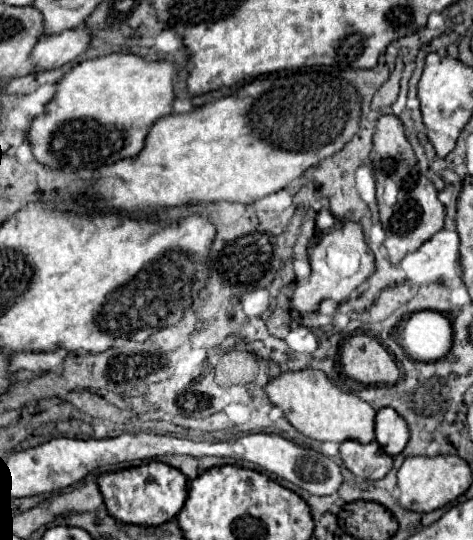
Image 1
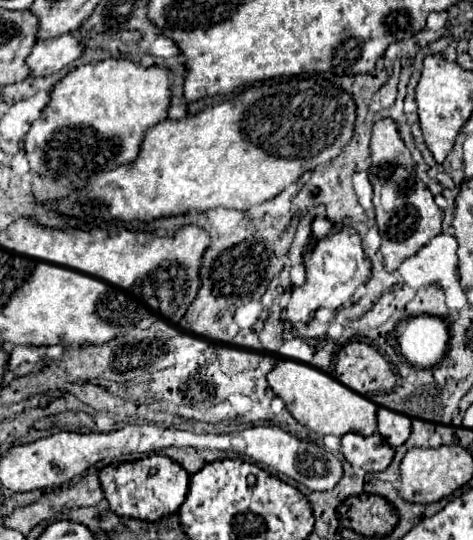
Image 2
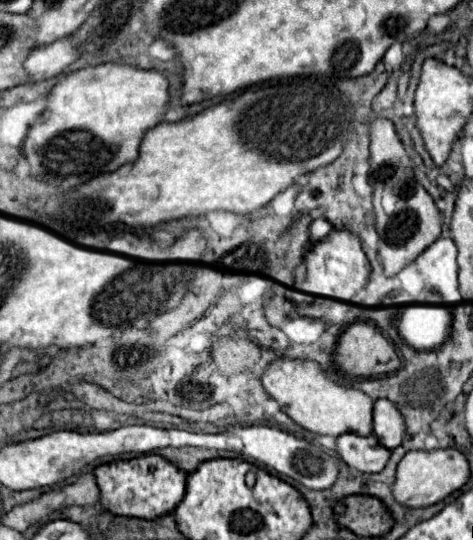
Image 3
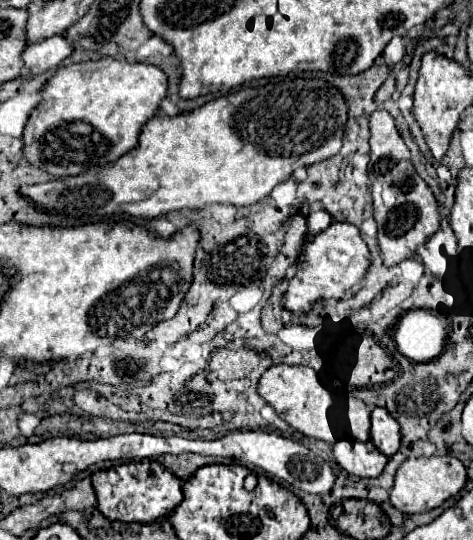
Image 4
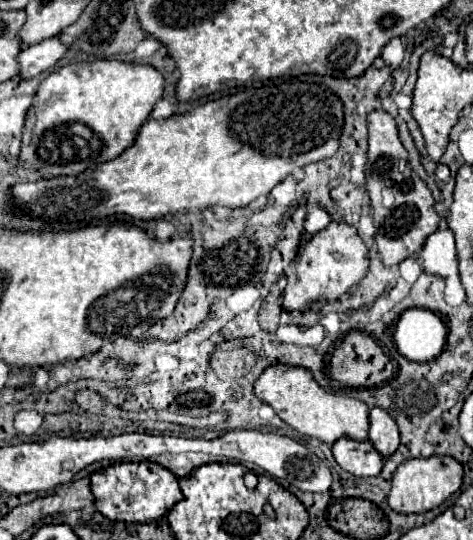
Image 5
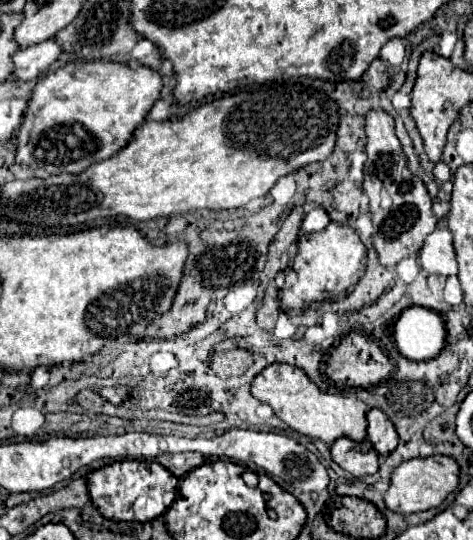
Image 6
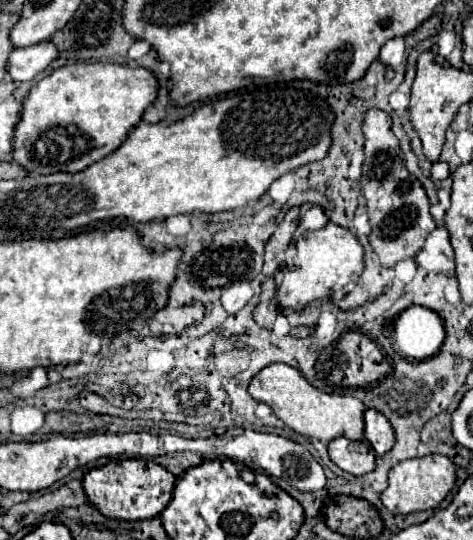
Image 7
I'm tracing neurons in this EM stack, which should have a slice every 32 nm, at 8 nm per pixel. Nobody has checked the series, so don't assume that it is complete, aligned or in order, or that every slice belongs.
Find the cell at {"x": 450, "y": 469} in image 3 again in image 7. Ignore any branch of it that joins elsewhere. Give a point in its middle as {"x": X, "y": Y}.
{"x": 419, "y": 484}

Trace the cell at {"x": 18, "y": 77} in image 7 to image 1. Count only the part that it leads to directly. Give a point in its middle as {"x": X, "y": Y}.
{"x": 52, "y": 52}

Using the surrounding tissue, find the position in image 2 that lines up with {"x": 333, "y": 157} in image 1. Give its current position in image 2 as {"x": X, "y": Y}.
{"x": 331, "y": 162}

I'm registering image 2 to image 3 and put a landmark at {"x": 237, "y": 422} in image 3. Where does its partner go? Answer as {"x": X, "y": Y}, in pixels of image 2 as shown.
{"x": 239, "y": 421}

